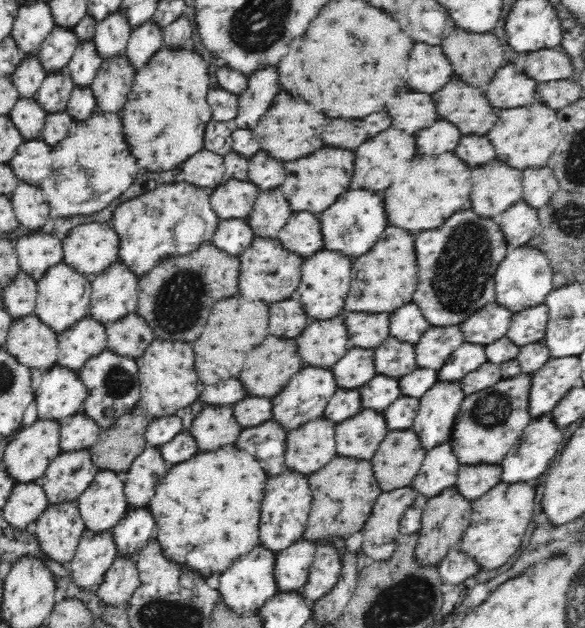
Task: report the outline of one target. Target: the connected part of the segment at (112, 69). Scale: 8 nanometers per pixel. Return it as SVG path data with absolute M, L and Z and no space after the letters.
M126 55L104 59L96 78L89 86L94 96L97 112L120 114L133 87L134 69Z

